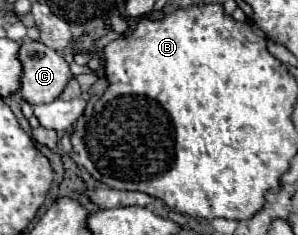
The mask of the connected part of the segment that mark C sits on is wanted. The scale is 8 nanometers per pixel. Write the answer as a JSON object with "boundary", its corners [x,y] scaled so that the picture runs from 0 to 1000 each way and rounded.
{"boundary":[[[87,174],[67,209],[81,319],[74,379],[54,396],[101,447],[181,430],[242,336],[228,260],[128,174]]]}

